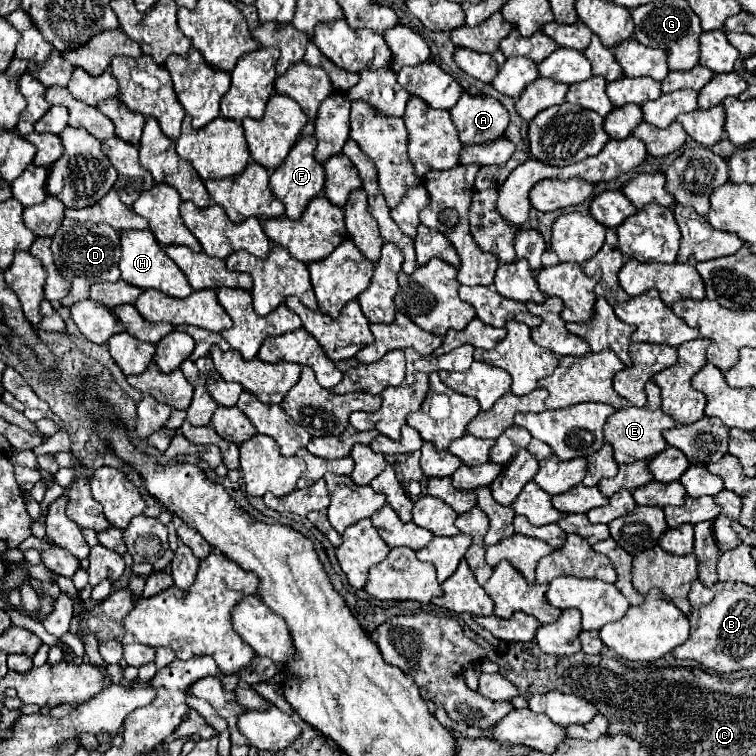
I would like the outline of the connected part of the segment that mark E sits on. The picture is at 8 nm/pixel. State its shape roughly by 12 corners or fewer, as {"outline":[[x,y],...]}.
{"outline":[[646,383],[646,407],[624,407],[604,425],[616,463],[648,461],[676,421]]}

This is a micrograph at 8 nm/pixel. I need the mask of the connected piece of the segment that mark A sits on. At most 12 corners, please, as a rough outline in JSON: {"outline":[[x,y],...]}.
{"outline":[[462,93],[450,109],[464,145],[496,141],[508,111],[492,97]]}

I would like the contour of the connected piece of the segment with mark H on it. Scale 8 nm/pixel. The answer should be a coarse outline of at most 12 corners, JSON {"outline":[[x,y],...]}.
{"outline":[[146,231],[120,233],[122,279],[186,297],[182,269]]}

